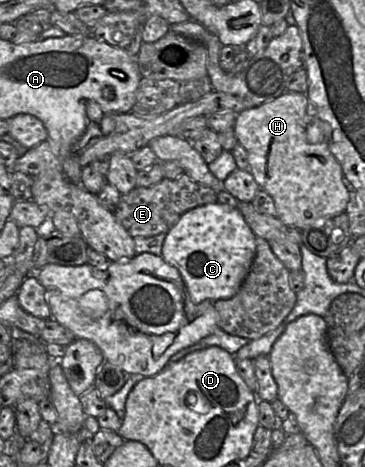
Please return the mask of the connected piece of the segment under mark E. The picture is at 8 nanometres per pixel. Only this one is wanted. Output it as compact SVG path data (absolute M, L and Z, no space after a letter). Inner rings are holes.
M183 173L176 179L163 178L153 186L135 187L129 193L121 195L114 216L132 237L150 237L167 233L185 212L216 202L217 193L212 188Z

